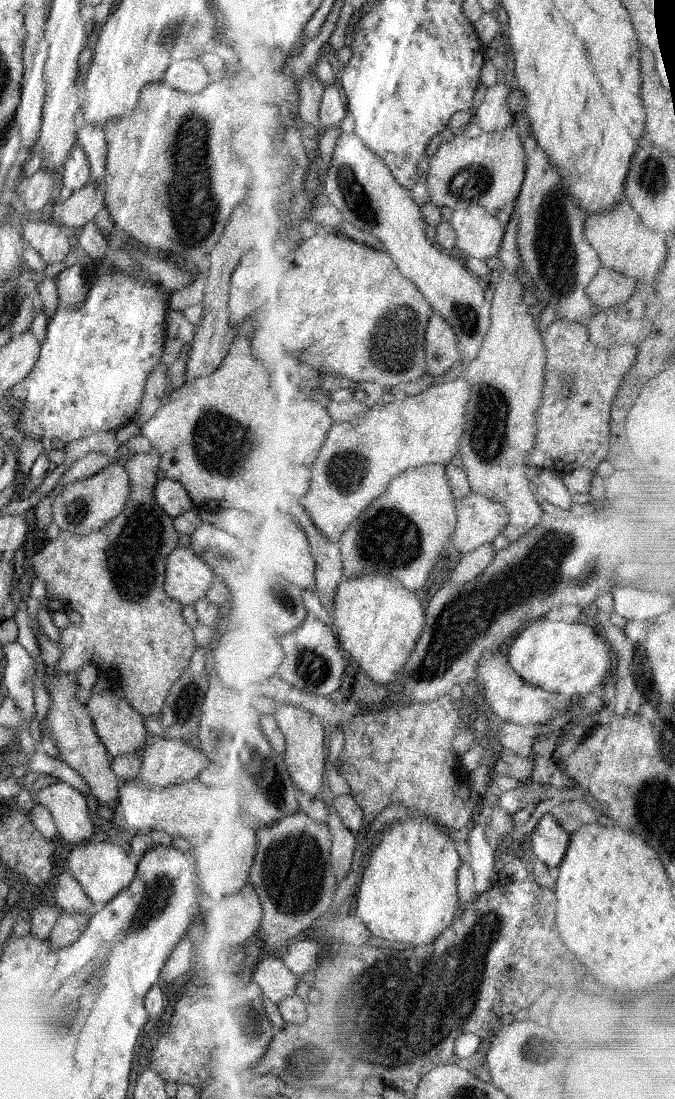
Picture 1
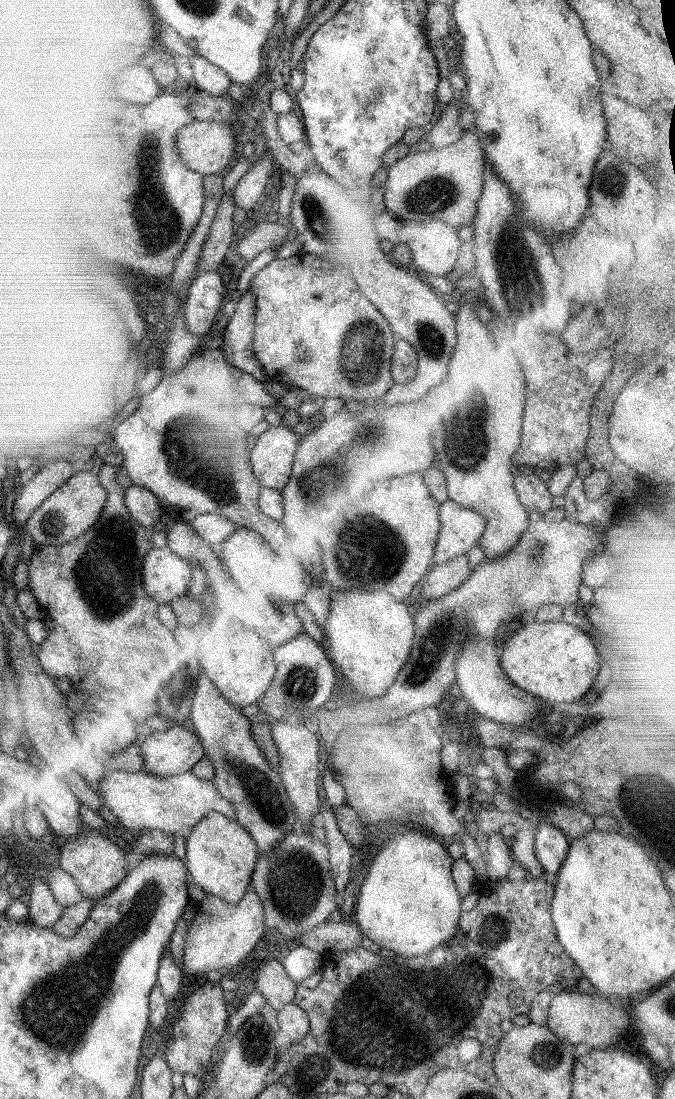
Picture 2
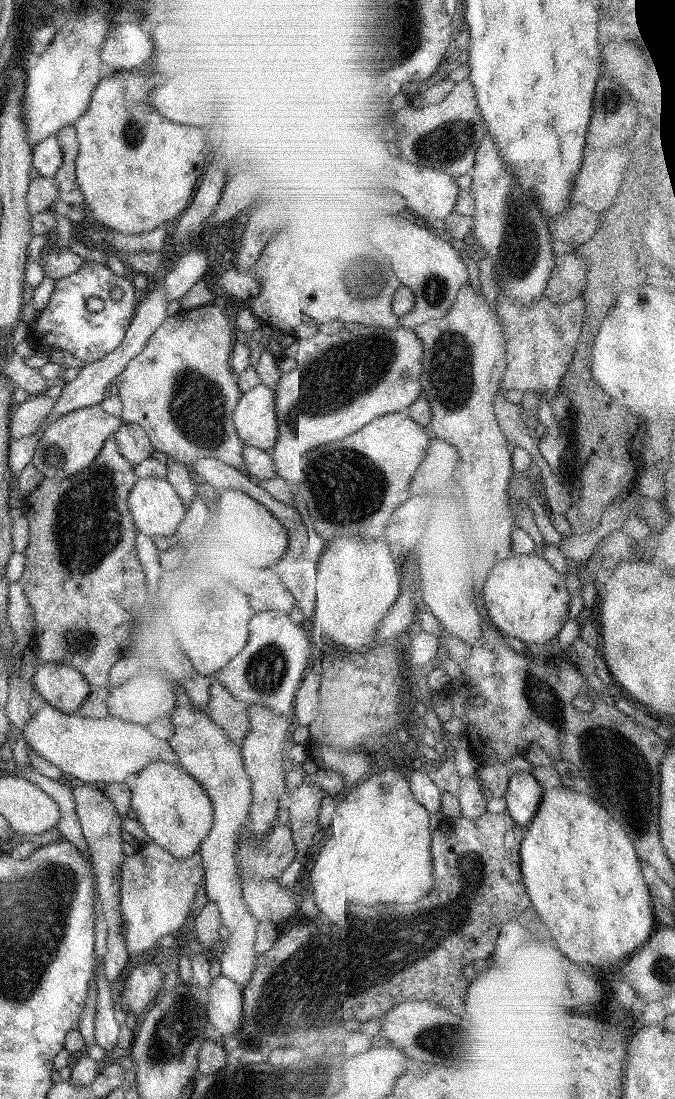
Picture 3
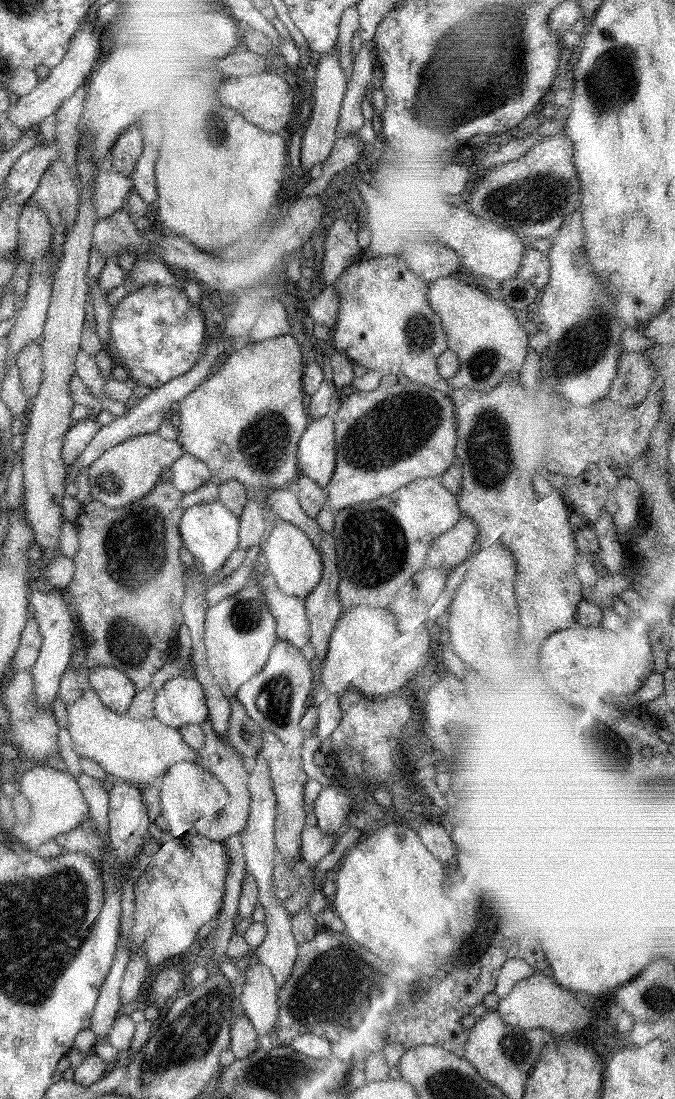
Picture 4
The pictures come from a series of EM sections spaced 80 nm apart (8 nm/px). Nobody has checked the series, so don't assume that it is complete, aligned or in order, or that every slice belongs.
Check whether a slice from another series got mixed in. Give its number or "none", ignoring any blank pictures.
none

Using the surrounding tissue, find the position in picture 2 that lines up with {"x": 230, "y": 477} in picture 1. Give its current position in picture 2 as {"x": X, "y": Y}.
{"x": 201, "y": 481}

